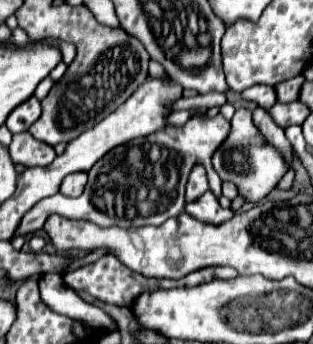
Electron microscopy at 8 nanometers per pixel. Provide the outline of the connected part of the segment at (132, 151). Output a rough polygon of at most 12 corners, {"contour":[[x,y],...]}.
{"contour":[[190,118],[112,148],[78,198],[54,194],[16,228],[50,214],[96,226],[160,226],[182,214],[184,186],[212,168],[230,122]]}

